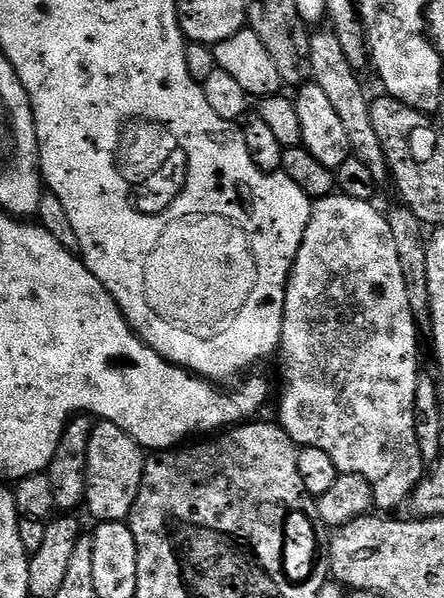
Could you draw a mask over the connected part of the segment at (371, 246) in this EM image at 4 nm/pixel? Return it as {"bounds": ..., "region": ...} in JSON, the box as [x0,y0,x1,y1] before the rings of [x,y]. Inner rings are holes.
{"bounds":[277,193,424,513],"region":[[[341,193],[325,195],[323,199],[317,200],[310,208],[310,220],[308,221],[308,229],[304,229],[304,241],[300,241],[300,249],[296,253],[296,261],[290,270],[290,280],[286,286],[286,296],[284,297],[284,317],[282,318],[282,345],[280,348],[280,356],[282,355],[282,404],[278,407],[277,418],[280,420],[280,426],[292,437],[292,441],[297,443],[299,447],[319,447],[324,449],[324,453],[328,453],[328,457],[332,457],[332,461],[336,461],[339,472],[343,475],[348,473],[356,473],[362,475],[364,481],[368,481],[368,485],[372,485],[372,493],[374,494],[374,507],[381,509],[383,512],[390,513],[393,507],[398,507],[409,500],[411,492],[417,487],[424,474],[424,464],[422,454],[420,453],[420,445],[416,445],[416,421],[414,420],[414,406],[416,405],[416,381],[420,374],[418,368],[418,338],[420,332],[418,326],[414,323],[412,317],[412,309],[408,305],[408,288],[404,286],[404,272],[400,269],[400,260],[396,254],[396,241],[392,238],[392,229],[388,229],[388,221],[385,214],[374,208],[373,202],[364,200],[353,200]]]}

